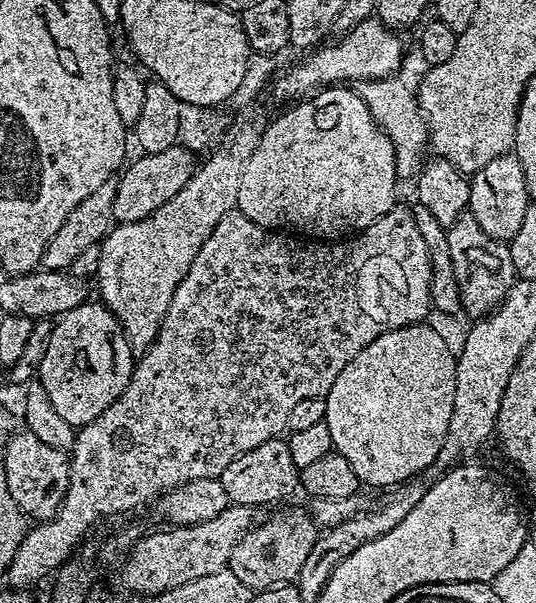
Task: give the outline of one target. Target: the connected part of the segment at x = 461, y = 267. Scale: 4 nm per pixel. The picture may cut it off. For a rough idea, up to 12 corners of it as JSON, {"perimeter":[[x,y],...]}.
{"perimeter":[[461,213],[447,226],[464,316],[485,317],[517,277],[509,246]]}

